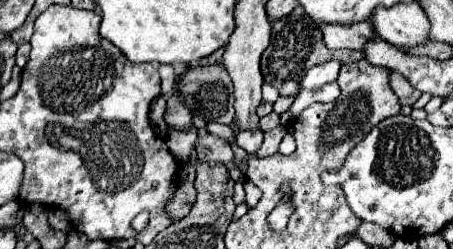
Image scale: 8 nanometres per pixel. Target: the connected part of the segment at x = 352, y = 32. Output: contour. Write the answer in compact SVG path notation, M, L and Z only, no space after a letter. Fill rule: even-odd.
M361 21L355 25L321 25L323 41L329 49L357 49L361 51L363 45L377 37L373 25L369 21Z

